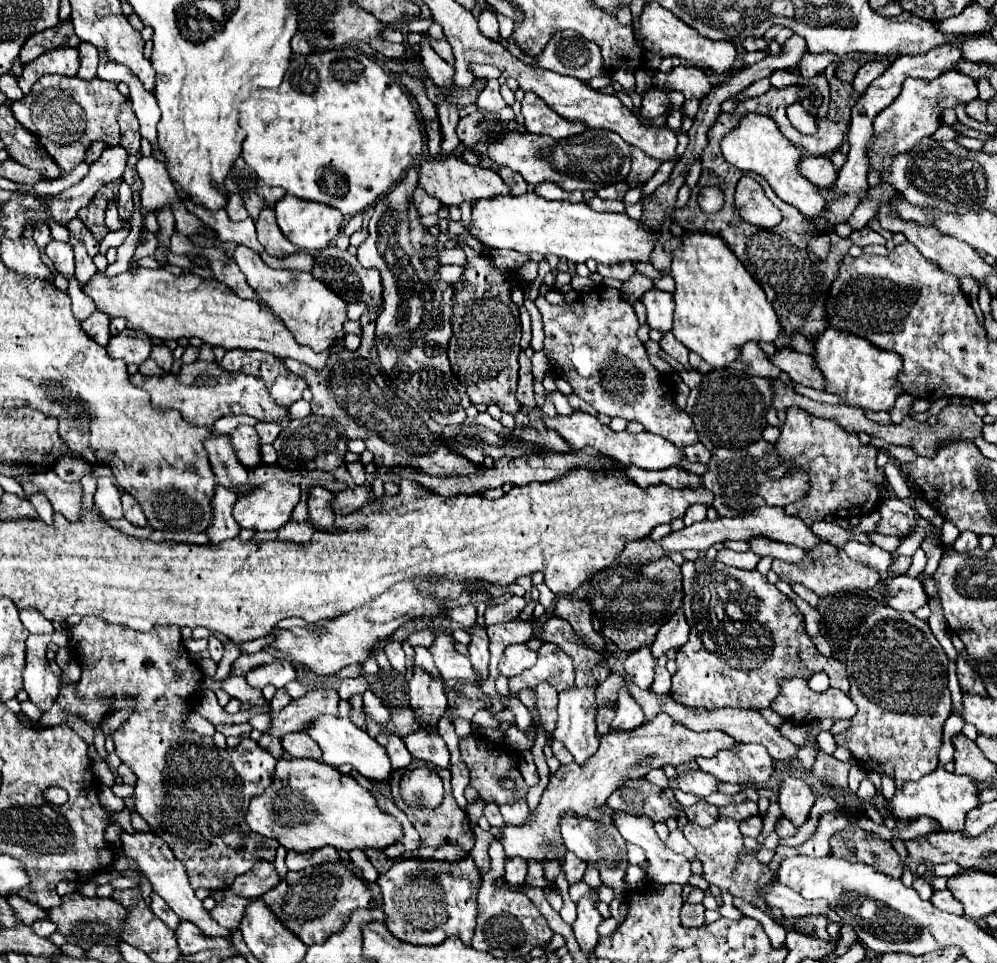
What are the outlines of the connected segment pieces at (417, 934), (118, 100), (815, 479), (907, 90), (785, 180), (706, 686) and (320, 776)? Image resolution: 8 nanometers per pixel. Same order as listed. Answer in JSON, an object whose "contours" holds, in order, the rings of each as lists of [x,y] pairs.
{"contours":[[[[417,859],[399,861],[377,879],[383,891],[387,929],[397,939],[413,945],[437,945],[451,935],[459,937],[465,945],[471,945],[481,875],[463,873],[459,863],[447,871],[443,871],[443,867],[417,867],[417,863]]],[[[43,75],[29,95],[11,103],[11,111],[25,129],[37,135],[63,173],[69,173],[85,159],[85,151],[93,141],[103,141],[109,147],[119,145],[117,113],[123,101],[125,97],[119,93],[117,83],[99,77],[85,81],[81,77]]],[[[791,407],[775,449],[783,459],[793,459],[793,463],[799,463],[799,459],[805,457],[809,465],[809,491],[803,499],[787,505],[785,513],[799,515],[807,525],[811,525],[827,515],[863,517],[879,507],[881,493],[887,485],[883,481],[883,473],[875,465],[879,451],[873,445],[863,445],[857,433],[847,433],[833,421],[819,419]]],[[[945,73],[943,77],[937,77],[933,81],[923,81],[923,79],[903,81],[903,89],[899,97],[887,109],[883,109],[883,113],[875,117],[879,119],[879,123],[875,125],[875,135],[867,145],[869,187],[875,187],[881,181],[881,171],[889,169],[889,165],[897,155],[911,153],[921,139],[931,137],[939,129],[941,101],[943,101],[943,109],[947,109],[947,107],[955,107],[957,103],[969,103],[975,97],[977,97],[977,83],[975,79],[963,73]]],[[[747,113],[745,117],[741,117],[739,125],[721,139],[721,151],[723,151],[723,157],[731,165],[743,171],[755,171],[761,177],[765,177],[765,181],[779,195],[779,199],[797,207],[807,219],[819,217],[821,209],[825,207],[825,201],[823,197],[819,197],[817,187],[811,185],[811,181],[807,181],[797,171],[801,151],[779,131],[775,121],[771,121],[769,117],[757,115],[757,113]]],[[[695,559],[685,561],[681,565],[683,573],[683,607],[685,617],[691,627],[689,641],[677,651],[677,673],[673,675],[673,697],[689,707],[705,707],[705,709],[719,709],[719,707],[741,707],[741,709],[755,709],[761,711],[771,707],[775,697],[779,695],[781,681],[793,677],[809,679],[815,673],[827,673],[831,687],[841,689],[843,693],[849,691],[849,679],[845,673],[845,663],[835,657],[823,657],[815,643],[811,641],[803,615],[797,605],[785,597],[775,585],[767,581],[765,575],[759,571],[741,571],[735,567],[727,567],[721,561],[707,561]]],[[[281,759],[277,763],[271,785],[263,791],[263,795],[251,801],[245,821],[253,833],[259,833],[263,837],[273,837],[285,849],[295,853],[307,853],[327,845],[339,851],[385,849],[403,837],[401,823],[393,815],[381,811],[377,807],[377,799],[367,789],[363,789],[351,775],[343,775],[339,773],[337,767],[311,759]]]]}

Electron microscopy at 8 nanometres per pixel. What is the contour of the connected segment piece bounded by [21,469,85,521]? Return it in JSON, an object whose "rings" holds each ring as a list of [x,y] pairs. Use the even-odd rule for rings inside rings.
{"rings":[[[51,469],[41,471],[39,475],[31,475],[31,483],[21,483],[25,493],[45,493],[47,499],[51,501],[55,513],[65,515],[69,521],[77,521],[81,513],[85,511],[83,507],[83,485],[81,483],[63,483]]]}

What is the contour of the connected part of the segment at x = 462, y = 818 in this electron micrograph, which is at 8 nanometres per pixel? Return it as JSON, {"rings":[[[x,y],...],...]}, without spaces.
{"rings":[[[437,769],[437,775],[443,779],[445,785],[445,799],[439,807],[435,809],[419,809],[419,807],[411,807],[403,801],[403,797],[395,797],[397,805],[407,813],[409,821],[413,823],[413,827],[417,829],[417,833],[421,835],[421,847],[419,847],[419,855],[423,859],[433,859],[433,861],[445,861],[445,863],[455,863],[463,857],[469,855],[469,851],[473,849],[475,843],[475,835],[473,835],[473,827],[469,823],[467,813],[457,805],[453,791],[451,791],[451,773],[449,769]]]}

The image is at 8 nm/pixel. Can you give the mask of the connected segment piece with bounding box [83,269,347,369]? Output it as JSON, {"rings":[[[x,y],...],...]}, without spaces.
{"rings":[[[137,269],[135,273],[125,271],[111,279],[97,273],[83,291],[95,301],[99,311],[111,317],[125,317],[129,321],[129,329],[143,329],[153,339],[171,341],[179,337],[199,337],[203,343],[221,345],[225,349],[261,349],[281,359],[291,357],[313,369],[323,369],[333,353],[347,351],[343,339],[335,339],[323,353],[315,353],[311,347],[299,345],[257,301],[245,301],[231,293],[227,285],[215,279],[203,279],[195,273],[173,275],[165,269]]]}

